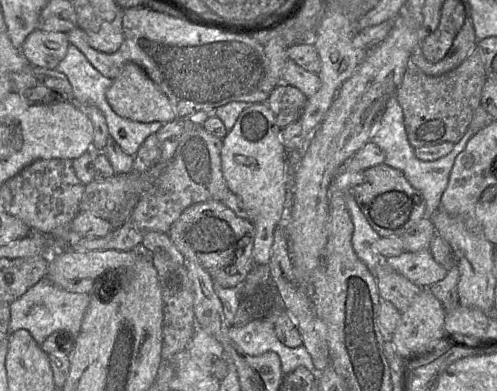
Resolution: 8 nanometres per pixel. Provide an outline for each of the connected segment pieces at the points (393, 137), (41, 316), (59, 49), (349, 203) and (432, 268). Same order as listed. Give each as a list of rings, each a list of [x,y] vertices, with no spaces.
[[[393,96],[387,103],[380,122],[375,129],[370,142],[375,143],[385,153],[384,163],[392,168],[401,171],[408,182],[423,195],[426,202],[425,217],[432,218],[438,209],[441,198],[446,190],[450,173],[457,156],[464,151],[468,141],[472,138],[472,132],[467,129],[463,138],[454,146],[454,149],[446,156],[435,161],[422,161],[415,156],[415,149],[408,141],[404,125],[403,110],[398,103],[397,97]]]
[[[44,277],[10,304],[9,335],[16,330],[26,329],[39,345],[57,330],[69,331],[76,338],[89,302],[89,294],[66,291]]]
[[[35,29],[27,36],[20,51],[30,65],[54,69],[66,56],[69,45],[66,33]]]
[[[351,191],[346,192],[345,202],[354,226],[352,235],[353,249],[358,258],[366,264],[374,275],[374,268],[380,263],[382,258],[373,250],[373,244],[380,239],[380,236],[368,223]]]
[[[430,249],[418,252],[404,251],[397,257],[383,258],[383,260],[393,270],[421,288],[428,288],[443,280],[448,274],[448,271],[434,260]]]

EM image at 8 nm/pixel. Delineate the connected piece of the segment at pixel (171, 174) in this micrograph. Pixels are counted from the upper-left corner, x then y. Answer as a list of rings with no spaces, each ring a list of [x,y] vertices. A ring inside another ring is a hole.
[[[185,119],[185,130],[173,158],[165,165],[153,185],[139,198],[126,221],[103,237],[71,240],[68,243],[69,248],[77,251],[107,249],[131,250],[140,247],[144,235],[149,231],[168,233],[170,226],[189,206],[208,200],[222,201],[229,192],[229,188],[222,174],[221,149],[222,139],[205,130],[202,125],[196,125],[189,119]]]

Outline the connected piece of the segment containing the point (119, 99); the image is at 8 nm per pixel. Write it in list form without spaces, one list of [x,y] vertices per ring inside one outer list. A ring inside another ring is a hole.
[[[132,62],[127,63],[121,73],[113,79],[106,92],[106,99],[117,115],[137,122],[165,124],[177,118],[167,95],[140,66]]]

